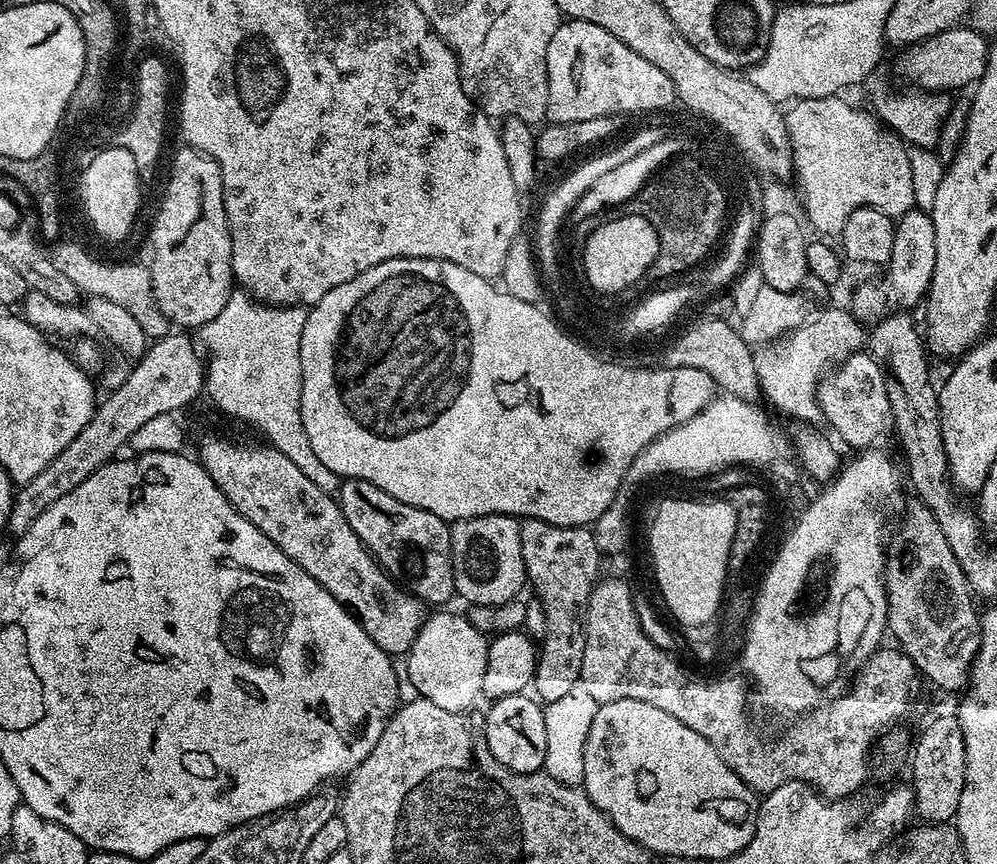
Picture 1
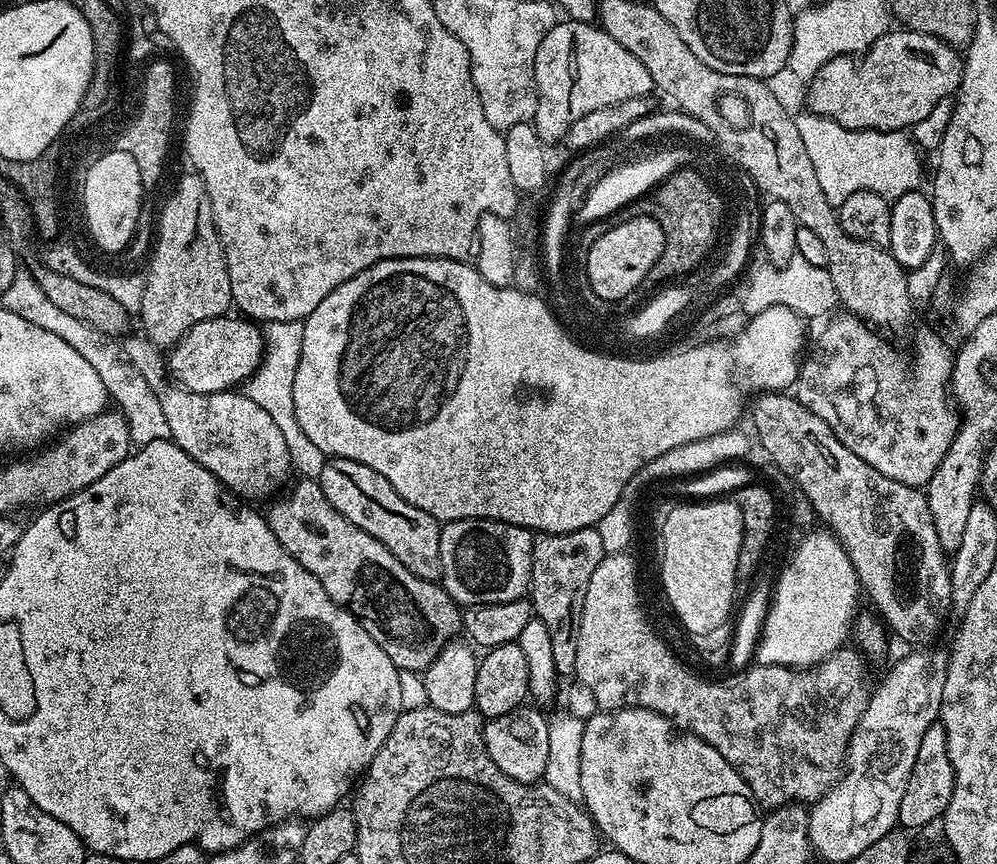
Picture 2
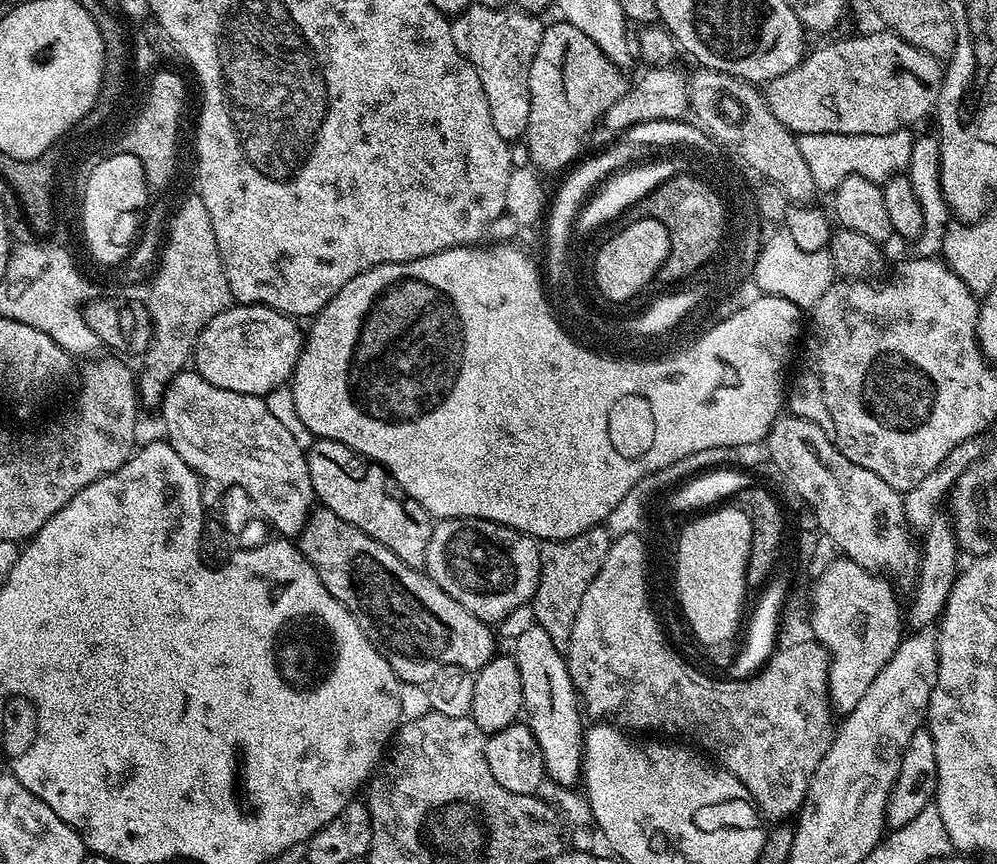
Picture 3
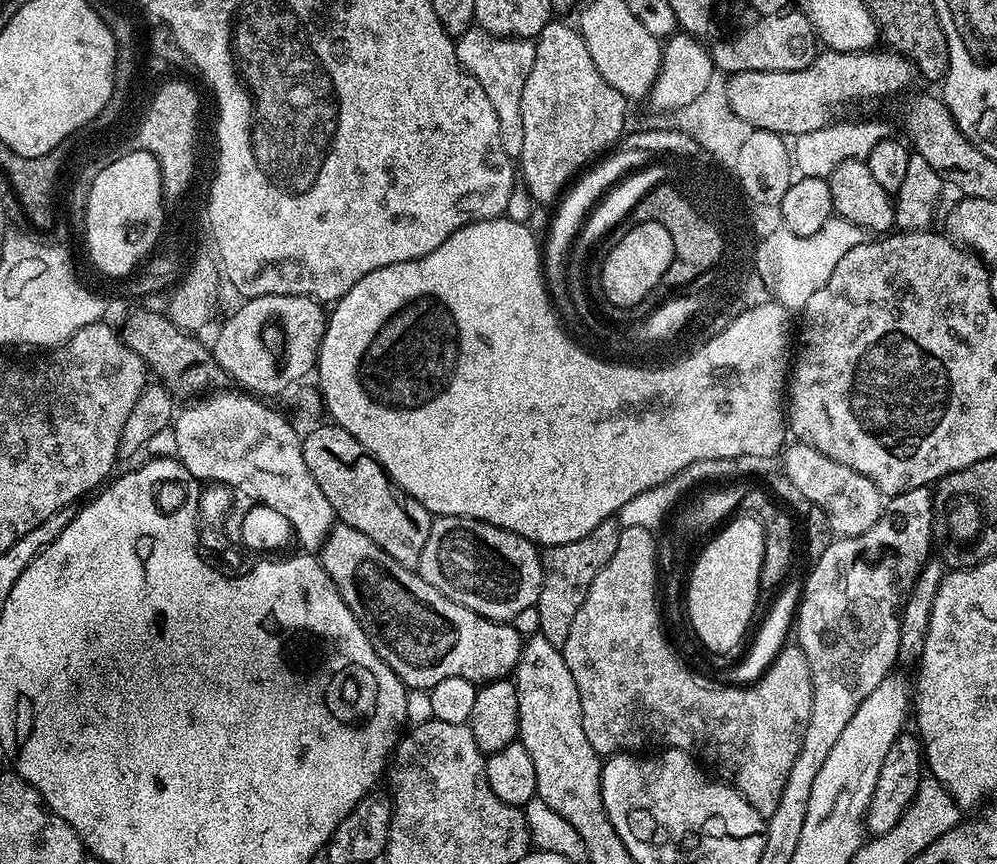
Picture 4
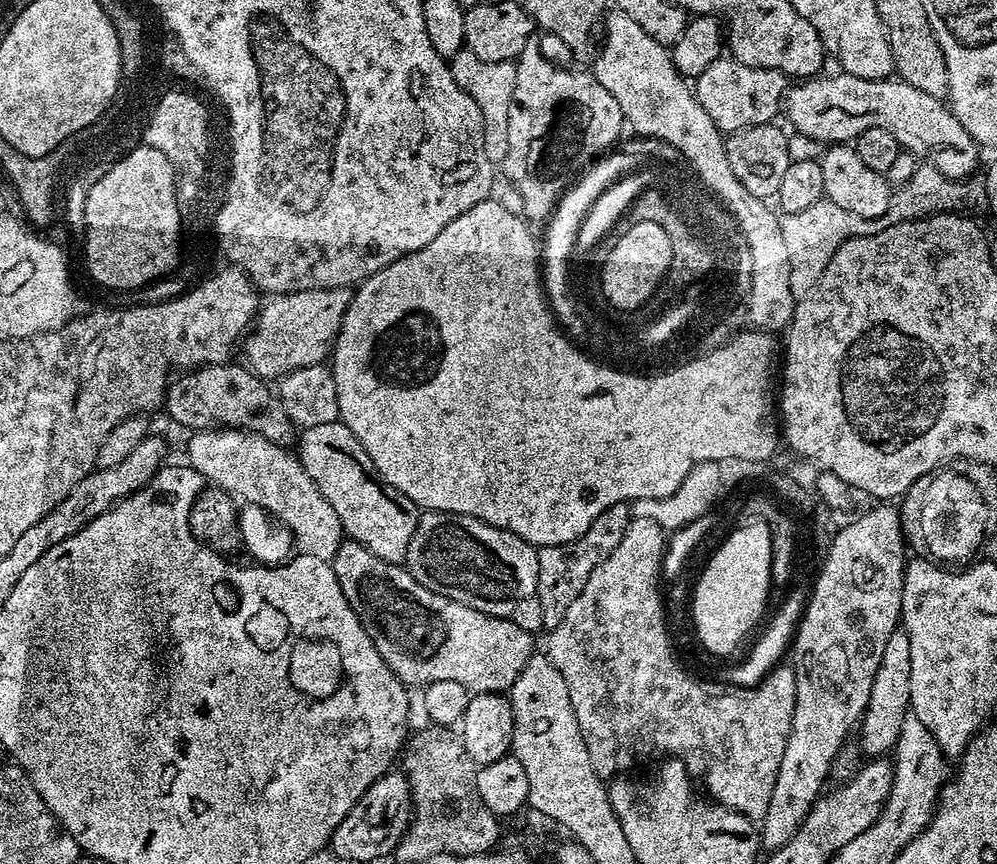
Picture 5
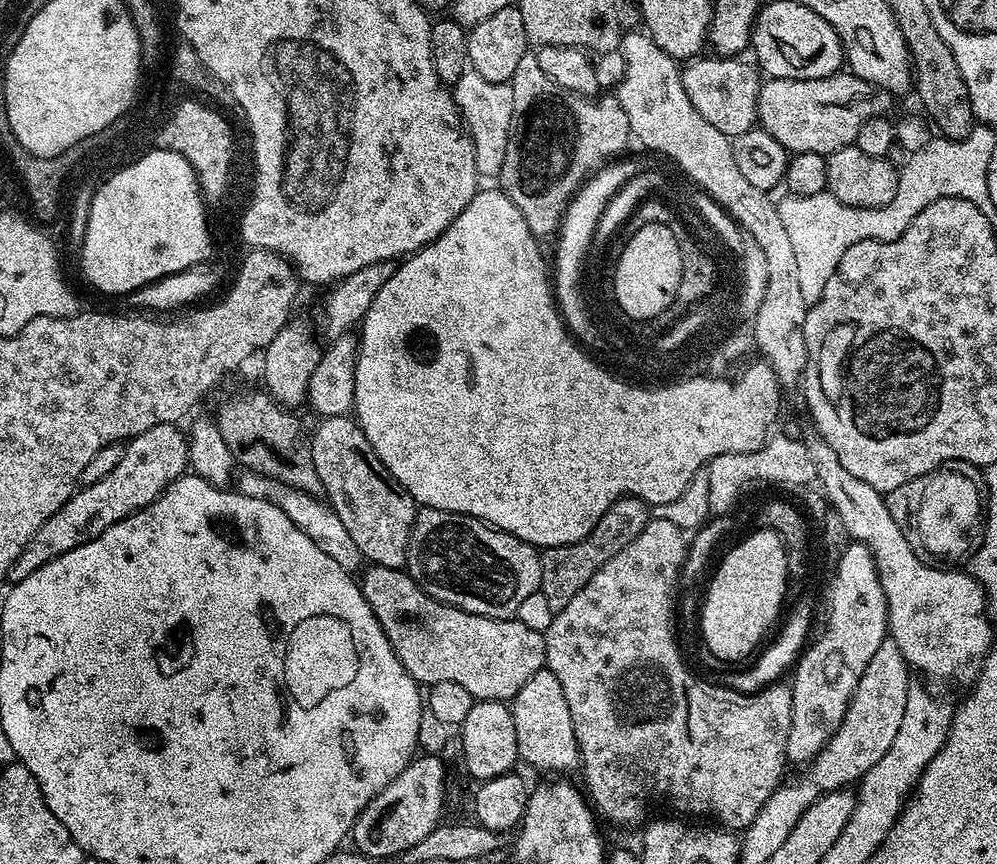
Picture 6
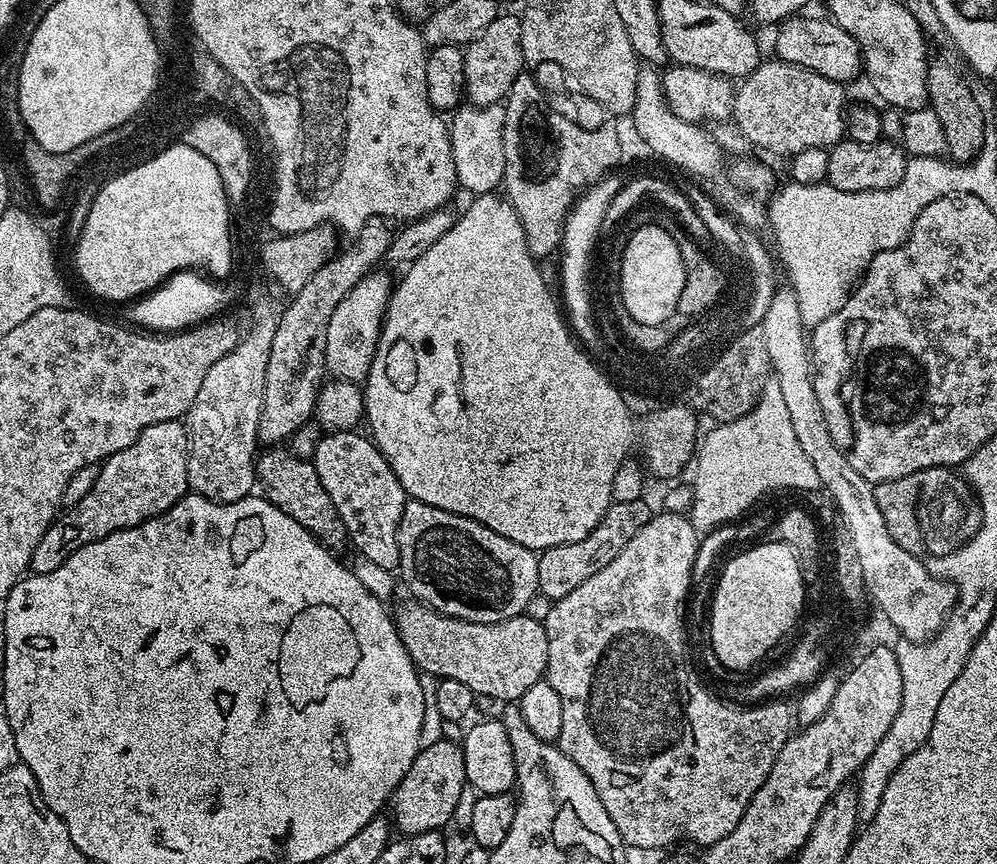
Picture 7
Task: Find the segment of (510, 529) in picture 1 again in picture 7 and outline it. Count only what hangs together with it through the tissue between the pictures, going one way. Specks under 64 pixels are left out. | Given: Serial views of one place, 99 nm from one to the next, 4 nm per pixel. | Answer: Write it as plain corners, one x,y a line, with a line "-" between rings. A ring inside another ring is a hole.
411,498
405,499
404,501
404,509
402,510
402,522
398,526
398,550
400,551
400,566
398,569
399,575
402,577
404,575
404,580
408,583
408,588
413,597
419,600
422,604
427,604
428,607
435,610
435,612
441,612
442,614
446,614
447,616
453,616
454,618
458,618
459,620
465,620
466,622
482,622
483,624
493,624
494,622
502,622
503,620
509,620
510,618
514,618
515,616
521,615
525,611
527,603
530,602
530,598
533,598
535,594
538,592
538,562
536,561
537,553
533,551
533,549
527,548
526,546
518,546
518,542
510,542
510,538
502,538
502,534
494,534
494,530
490,530
486,526
482,526
477,520
471,520
470,518
466,518
465,516
459,516
458,514
454,514
453,512
447,512
446,510
442,510
438,506
430,506
426,502
422,502
421,500
414,500

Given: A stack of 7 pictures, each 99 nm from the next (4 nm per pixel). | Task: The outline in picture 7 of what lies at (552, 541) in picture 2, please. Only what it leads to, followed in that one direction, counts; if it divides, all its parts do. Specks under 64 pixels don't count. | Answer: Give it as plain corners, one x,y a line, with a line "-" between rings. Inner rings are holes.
643,498
634,502
611,503
606,514
602,514
598,526
594,526
594,530
590,530
586,538
581,538
579,542
566,542
562,546
543,549
536,558
538,592
553,602
561,600
566,598
566,594
570,594
570,590
582,586
586,578
598,574
602,566
614,562
617,554
626,547
626,542
630,542
630,538
634,538
634,534
638,534
638,530
642,530
642,526
652,520
654,509
647,502

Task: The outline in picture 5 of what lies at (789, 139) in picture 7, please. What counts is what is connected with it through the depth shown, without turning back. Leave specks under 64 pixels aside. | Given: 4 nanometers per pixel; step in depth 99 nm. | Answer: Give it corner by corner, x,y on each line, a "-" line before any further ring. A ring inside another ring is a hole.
847,74
839,75
821,75
819,78
805,79
799,83
802,85
797,88
796,93
795,90
791,93
786,104
786,116
788,112
788,120
797,128
800,136
810,138
821,146
831,146
855,142
862,134
866,134
866,130
881,128
890,130
890,134
898,138
900,147
905,153
927,162
951,180
967,181
971,177
968,175
979,166
981,145
968,133
966,126
958,122
958,118
944,100
934,98
934,94
925,94
923,90
917,90
915,86
910,86
899,78
867,80

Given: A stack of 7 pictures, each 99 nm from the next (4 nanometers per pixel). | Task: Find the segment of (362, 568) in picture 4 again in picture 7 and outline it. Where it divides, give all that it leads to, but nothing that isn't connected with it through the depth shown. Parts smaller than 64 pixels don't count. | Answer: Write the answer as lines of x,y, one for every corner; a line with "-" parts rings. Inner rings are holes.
415,598
407,599
397,606
396,612
394,608
394,619
402,638
402,646
406,646
412,663
421,673
441,680
457,679
468,686
477,697
489,696
492,700
500,700
499,702
519,702
522,694
526,694
526,690
530,690
534,682
545,679
548,670
548,643
543,623
525,614
493,624
466,622
435,612

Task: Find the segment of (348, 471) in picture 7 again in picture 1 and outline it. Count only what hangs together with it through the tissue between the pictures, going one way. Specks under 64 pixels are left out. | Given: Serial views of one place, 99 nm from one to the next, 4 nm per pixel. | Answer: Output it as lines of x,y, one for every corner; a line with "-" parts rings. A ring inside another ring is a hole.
341,479
338,503
346,522
350,522
350,530
354,530
354,534
358,534
364,547
380,561
389,573
400,572
399,579
403,581
408,591
413,592
418,599
424,601
425,605
444,606
447,605
444,603
448,599
456,596
452,551
450,550
452,529
449,521
438,518
438,514
430,514
430,510
406,506
406,502
398,502
398,498
390,498
390,494
386,494
386,490
378,490
378,486
365,480

